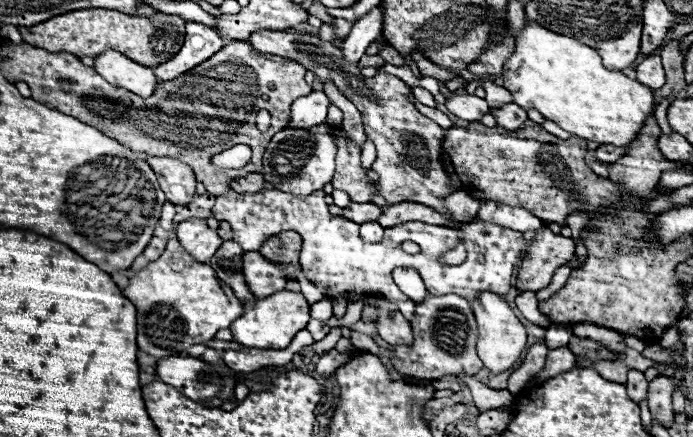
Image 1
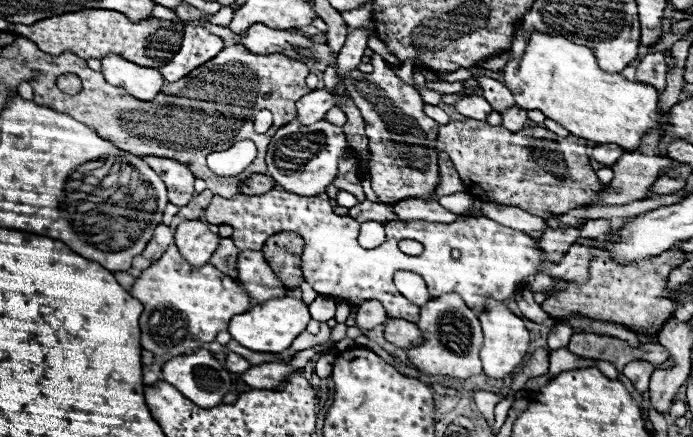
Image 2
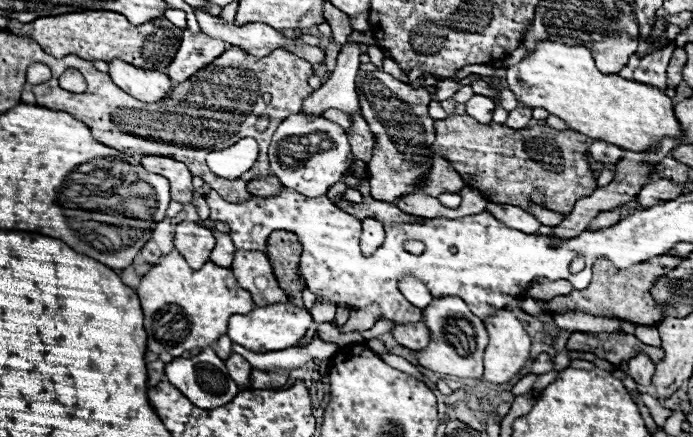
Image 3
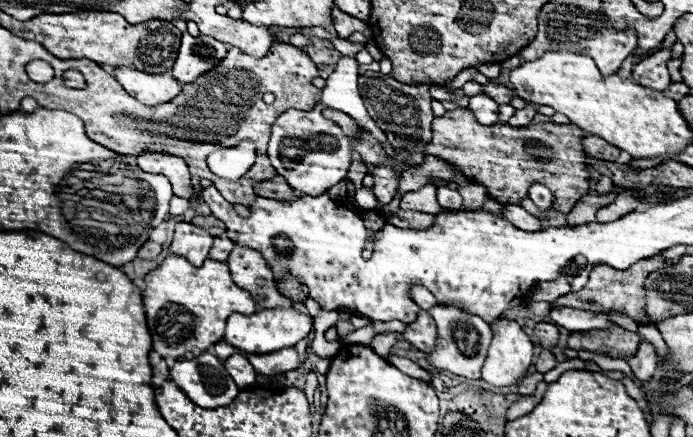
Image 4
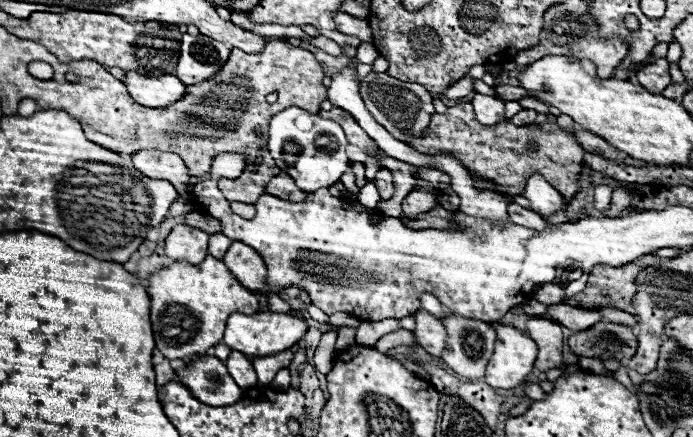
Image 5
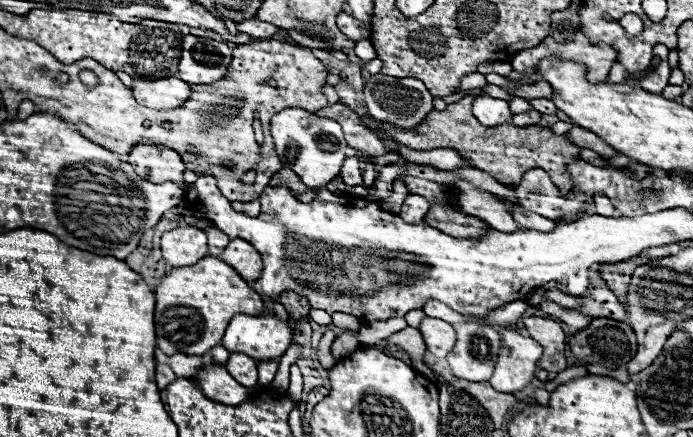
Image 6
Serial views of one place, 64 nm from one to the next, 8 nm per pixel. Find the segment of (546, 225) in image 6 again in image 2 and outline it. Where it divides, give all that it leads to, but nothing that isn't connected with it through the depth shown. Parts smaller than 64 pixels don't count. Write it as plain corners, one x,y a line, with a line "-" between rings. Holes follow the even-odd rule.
482,202
482,216
502,226
510,226
512,230
518,230
518,232
534,232
534,230
546,228
544,218
532,216
516,206
500,206
494,202

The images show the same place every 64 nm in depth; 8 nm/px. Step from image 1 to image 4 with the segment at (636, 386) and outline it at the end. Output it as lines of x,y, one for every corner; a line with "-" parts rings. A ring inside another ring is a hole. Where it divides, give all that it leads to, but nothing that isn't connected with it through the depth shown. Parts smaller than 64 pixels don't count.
646,340
640,342
636,356
632,356
628,362
630,362
634,376
642,382
648,382
656,374
656,368
658,368
658,356
654,352
654,346
648,344

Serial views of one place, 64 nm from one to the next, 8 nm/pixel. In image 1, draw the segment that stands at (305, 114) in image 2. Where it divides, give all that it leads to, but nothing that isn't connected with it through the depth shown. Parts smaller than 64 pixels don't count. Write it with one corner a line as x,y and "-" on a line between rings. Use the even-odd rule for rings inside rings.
312,92
304,98
298,98
292,104
290,126
288,128
312,128
316,124
326,124
326,110
330,100
324,92

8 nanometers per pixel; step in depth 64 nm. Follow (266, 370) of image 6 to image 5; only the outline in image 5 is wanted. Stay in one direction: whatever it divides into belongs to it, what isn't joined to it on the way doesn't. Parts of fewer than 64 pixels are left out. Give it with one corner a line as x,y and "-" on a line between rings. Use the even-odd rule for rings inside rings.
286,350
274,356
260,356
260,358
252,358
252,364
258,372
258,382
267,385
272,382
272,378
276,376
276,372
280,368
288,368
290,364
286,364

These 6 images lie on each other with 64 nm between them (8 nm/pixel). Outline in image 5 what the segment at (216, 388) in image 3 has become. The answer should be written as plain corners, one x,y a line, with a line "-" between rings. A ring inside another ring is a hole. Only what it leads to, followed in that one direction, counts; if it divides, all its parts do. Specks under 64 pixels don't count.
202,356
176,370
176,380
208,406
230,406
242,398
242,388
228,376
226,366
214,356

